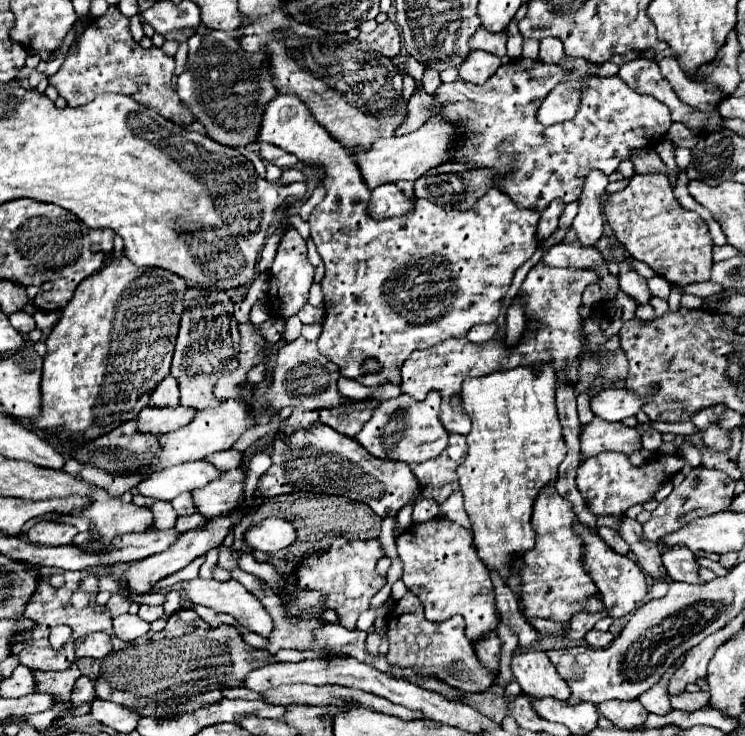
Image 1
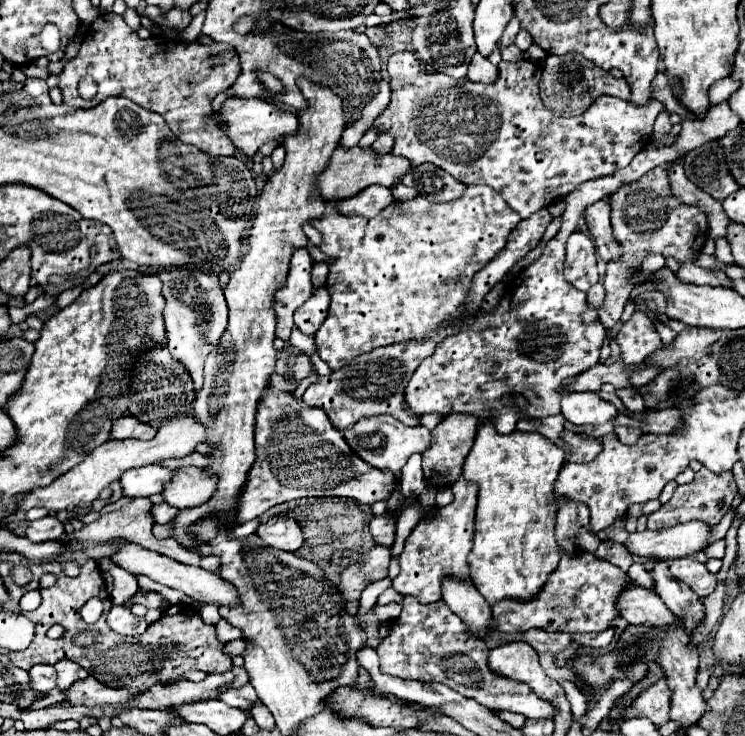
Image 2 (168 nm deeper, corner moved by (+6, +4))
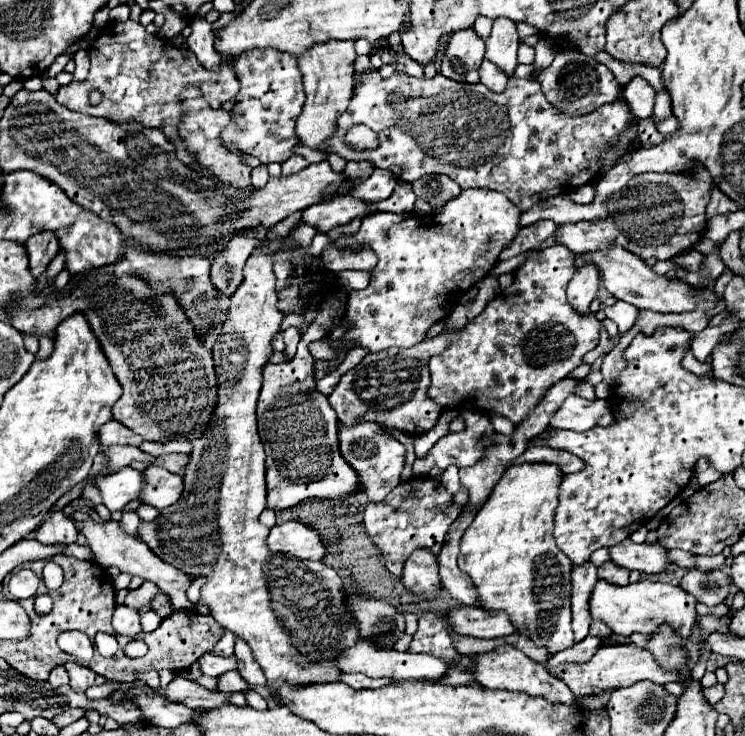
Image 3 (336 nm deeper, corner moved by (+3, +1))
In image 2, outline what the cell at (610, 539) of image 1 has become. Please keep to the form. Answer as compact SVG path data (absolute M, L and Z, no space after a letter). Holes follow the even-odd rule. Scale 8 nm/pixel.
M601 542L595 556L599 560L607 560L607 562L613 562L615 566L619 566L621 570L629 570L629 566L633 564L633 556L625 550L623 544L617 544L617 542Z

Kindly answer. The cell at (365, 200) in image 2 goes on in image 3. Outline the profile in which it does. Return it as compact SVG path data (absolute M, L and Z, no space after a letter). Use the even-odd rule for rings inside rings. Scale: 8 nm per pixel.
M340 195L334 197L332 201L324 201L324 203L316 203L312 207L308 207L302 215L302 221L308 225L314 225L318 231L326 233L334 227L346 225L356 217L364 217L370 209L370 203L366 201L356 201L356 197L348 195Z

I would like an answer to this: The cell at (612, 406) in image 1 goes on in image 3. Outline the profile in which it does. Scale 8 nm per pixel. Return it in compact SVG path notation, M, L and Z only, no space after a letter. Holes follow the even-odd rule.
M572 395L554 413L550 427L572 429L572 431L588 431L588 429L596 427L598 419L606 413L610 413L610 403L606 399L588 401L584 397Z

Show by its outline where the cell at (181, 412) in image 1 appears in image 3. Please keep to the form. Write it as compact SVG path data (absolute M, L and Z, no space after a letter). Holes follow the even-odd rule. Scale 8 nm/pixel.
M108 421L100 427L100 443L104 447L108 445L140 445L144 439L140 435L136 435L132 429L128 429L126 425L118 423L118 421Z

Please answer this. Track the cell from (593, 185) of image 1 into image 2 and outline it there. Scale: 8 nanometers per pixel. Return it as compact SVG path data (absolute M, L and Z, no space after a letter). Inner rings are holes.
M573 232L567 240L565 280L583 292L587 292L599 280L595 244L583 232Z

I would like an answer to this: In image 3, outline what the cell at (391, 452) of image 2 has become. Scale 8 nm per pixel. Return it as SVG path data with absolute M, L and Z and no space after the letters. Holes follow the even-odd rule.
M364 421L364 423L356 423L354 427L342 427L340 451L344 459L358 473L360 487L362 491L366 491L372 503L380 503L400 483L400 473L404 469L404 459L406 459L406 447L398 439L394 439L390 431L382 429L378 423Z

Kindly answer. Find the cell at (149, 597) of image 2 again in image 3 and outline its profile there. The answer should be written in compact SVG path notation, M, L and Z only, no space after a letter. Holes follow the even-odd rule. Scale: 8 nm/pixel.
M144 581L138 589L132 589L126 599L124 599L124 605L128 607L134 607L134 609L142 609L142 607L150 607L152 603L152 597L156 597L156 593L160 593L160 589L156 589L154 583L148 583Z

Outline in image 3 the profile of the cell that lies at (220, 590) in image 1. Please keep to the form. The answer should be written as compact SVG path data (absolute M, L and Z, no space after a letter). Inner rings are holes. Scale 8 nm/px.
M86 519L82 523L78 523L78 531L84 533L88 545L94 551L94 557L98 559L98 563L102 567L118 567L122 573L128 573L132 577L142 577L144 581L152 581L158 585L160 591L164 591L172 603L174 609L188 609L188 597L186 597L186 589L192 583L192 577L188 577L188 573L182 573L180 569L176 569L174 565L168 565L166 561L162 561L160 557L156 557L152 553L152 549L148 549L148 545L144 541L140 541L138 537L130 537L126 535L116 521L102 521L96 523L92 519Z

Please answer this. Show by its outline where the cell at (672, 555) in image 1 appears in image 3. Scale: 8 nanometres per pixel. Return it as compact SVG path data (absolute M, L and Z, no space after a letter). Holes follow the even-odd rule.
M690 569L682 579L680 587L694 595L696 601L712 607L722 603L728 597L728 583L726 581L716 581L714 573L710 571L700 571L700 569Z

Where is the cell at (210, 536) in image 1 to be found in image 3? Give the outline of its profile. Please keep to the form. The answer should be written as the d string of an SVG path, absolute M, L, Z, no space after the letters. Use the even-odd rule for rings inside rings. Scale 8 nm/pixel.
M328 295L316 309L316 321L306 329L298 343L296 355L284 363L268 363L264 367L264 383L258 399L258 433L266 451L266 485L268 507L274 511L294 507L306 499L342 499L360 491L358 473L348 467L338 449L338 419L328 403L326 395L314 391L314 357L308 345L316 339L324 339L334 323L340 323L344 303Z

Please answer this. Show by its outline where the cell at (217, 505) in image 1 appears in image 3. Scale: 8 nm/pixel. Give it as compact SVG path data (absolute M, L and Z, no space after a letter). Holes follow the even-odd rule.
M148 467L144 471L144 479L146 485L140 493L140 499L160 511L174 505L184 489L184 477L174 475L162 467Z

